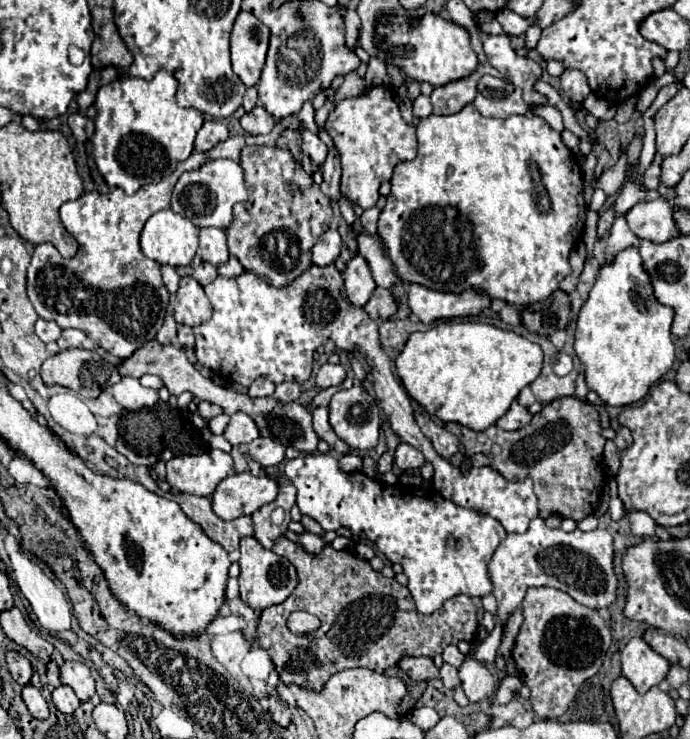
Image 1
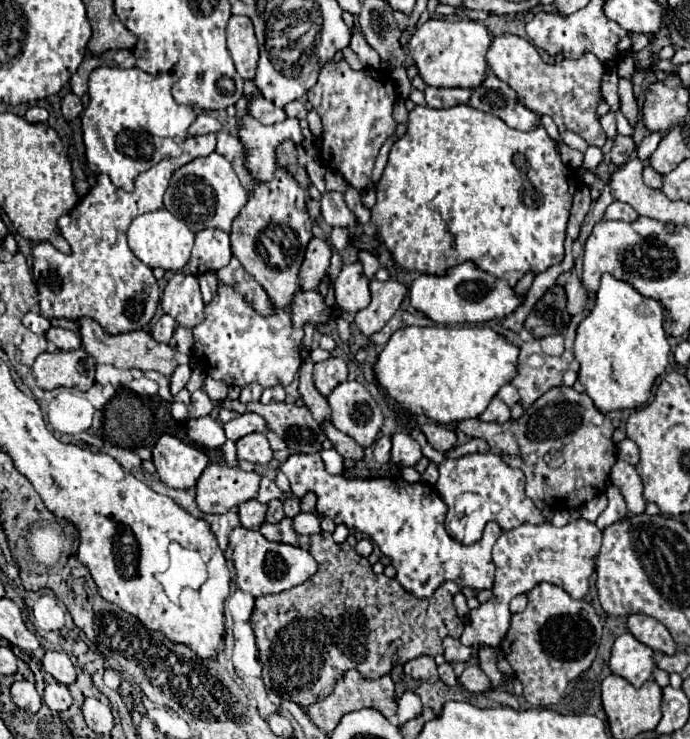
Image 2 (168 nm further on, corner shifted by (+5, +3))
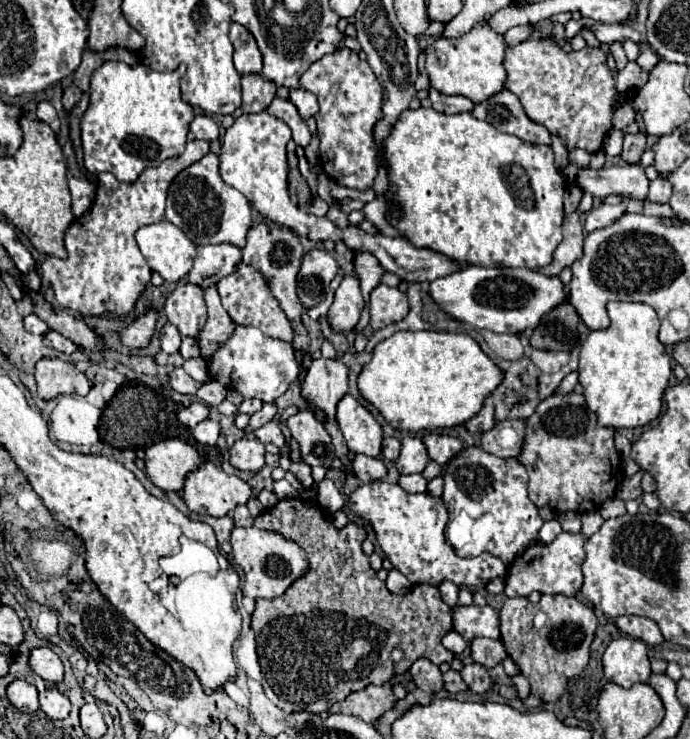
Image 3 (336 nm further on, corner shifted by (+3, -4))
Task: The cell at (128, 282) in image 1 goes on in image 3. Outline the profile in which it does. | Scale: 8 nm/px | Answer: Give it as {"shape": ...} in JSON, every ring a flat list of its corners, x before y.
{"shape":[[189,141,183,155,177,159,165,159,165,163,159,167,145,169,133,185,119,183,111,173,99,175,93,207,85,215,77,217,65,231,65,249,69,257,64,260,51,256,41,264,41,277,55,291,55,299,61,307,77,311,85,317,115,315,121,321,135,311,139,295,151,281,151,269,143,259,133,235,139,227,163,219,165,197,171,181,177,177,177,173,197,163,207,153,207,141]]}

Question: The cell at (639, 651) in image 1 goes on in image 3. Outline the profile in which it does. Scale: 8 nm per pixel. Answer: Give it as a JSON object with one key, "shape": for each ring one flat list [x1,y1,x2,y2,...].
{"shape":[[621,637,611,641,603,655,605,677,621,687,647,683,651,677,647,645,639,639]]}

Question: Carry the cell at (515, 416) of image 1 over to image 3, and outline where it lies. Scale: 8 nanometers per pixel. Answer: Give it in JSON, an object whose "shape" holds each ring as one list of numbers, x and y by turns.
{"shape":[[483,405,483,409,465,423,465,427,471,433,483,433,483,431,491,431,495,427,495,407,493,405]]}

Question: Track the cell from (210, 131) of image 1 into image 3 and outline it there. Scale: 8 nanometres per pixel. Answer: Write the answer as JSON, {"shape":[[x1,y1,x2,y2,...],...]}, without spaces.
{"shape":[[197,115,189,127,189,139,215,141,215,139,219,139,219,127,211,117]]}

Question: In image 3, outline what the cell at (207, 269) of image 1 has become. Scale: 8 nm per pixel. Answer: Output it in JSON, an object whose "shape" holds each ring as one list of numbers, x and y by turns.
{"shape":[[211,286,205,289,205,303,207,303,209,319,203,331,199,333,199,345,201,345,201,357,209,359,209,355,213,355,213,347,229,339,235,323,233,319,229,319,229,313,223,309,217,287]]}

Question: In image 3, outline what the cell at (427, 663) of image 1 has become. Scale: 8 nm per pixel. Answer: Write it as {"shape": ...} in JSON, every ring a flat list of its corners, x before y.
{"shape":[[417,659,411,669,409,669,415,685,419,689,423,689,425,693,433,695,439,689,443,689,443,679,441,679,441,671,437,665,433,665,429,659]]}

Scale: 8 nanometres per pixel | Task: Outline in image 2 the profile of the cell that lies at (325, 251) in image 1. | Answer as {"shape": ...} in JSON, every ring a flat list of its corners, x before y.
{"shape":[[311,238,305,252,305,260,299,270,299,280,303,290,317,290,317,286,329,272,329,256,331,256,329,242]]}

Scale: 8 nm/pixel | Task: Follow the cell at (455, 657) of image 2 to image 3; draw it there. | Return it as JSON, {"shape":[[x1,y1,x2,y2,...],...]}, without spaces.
{"shape":[[449,631,449,635,445,635,445,639,443,639,443,647,455,655,461,655,467,647,467,641,463,641,457,631]]}

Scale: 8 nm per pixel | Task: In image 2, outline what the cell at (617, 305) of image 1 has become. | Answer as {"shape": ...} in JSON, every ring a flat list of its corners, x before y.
{"shape":[[605,274,591,314,577,328,575,358,581,364,579,380,585,386,585,394,601,412,643,406,657,376,665,372,669,358,661,304,641,296,631,284]]}

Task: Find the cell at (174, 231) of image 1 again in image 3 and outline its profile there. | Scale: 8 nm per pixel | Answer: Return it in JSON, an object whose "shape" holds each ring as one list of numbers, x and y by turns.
{"shape":[[165,219,137,229,135,241,151,271,169,283,183,279,193,267,195,245,179,227]]}

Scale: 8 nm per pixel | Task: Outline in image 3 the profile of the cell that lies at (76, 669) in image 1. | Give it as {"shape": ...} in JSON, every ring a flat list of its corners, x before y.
{"shape":[[47,647,33,649,31,657,29,657,29,665,39,677,43,677,49,683,61,683,65,677,65,669,63,669,61,659]]}

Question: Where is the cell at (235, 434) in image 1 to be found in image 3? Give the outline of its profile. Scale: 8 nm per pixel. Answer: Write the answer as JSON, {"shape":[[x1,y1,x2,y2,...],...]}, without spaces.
{"shape":[[269,421,265,423,261,429,255,429,255,431,245,431,245,437,247,439,253,439,257,437,261,443,275,443,277,447,283,447,285,445,285,437,279,429,279,421]]}

